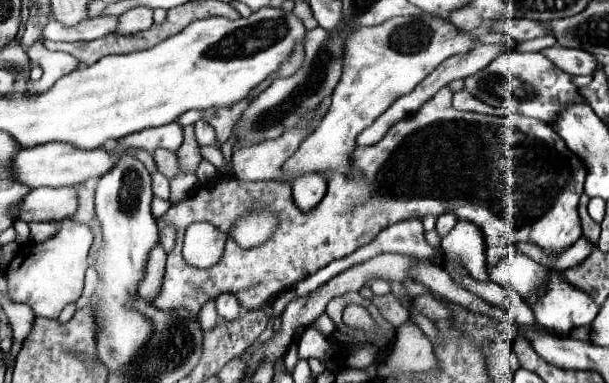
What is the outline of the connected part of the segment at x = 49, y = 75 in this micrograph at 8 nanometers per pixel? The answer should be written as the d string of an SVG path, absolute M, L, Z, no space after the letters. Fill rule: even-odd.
M35 41L29 51L27 51L29 59L33 65L39 65L43 67L43 77L34 83L31 83L29 87L29 93L45 93L47 89L51 89L51 85L63 77L65 73L73 71L75 67L79 67L79 61L71 55L65 55L65 53L53 53L49 49L43 47L41 41Z

